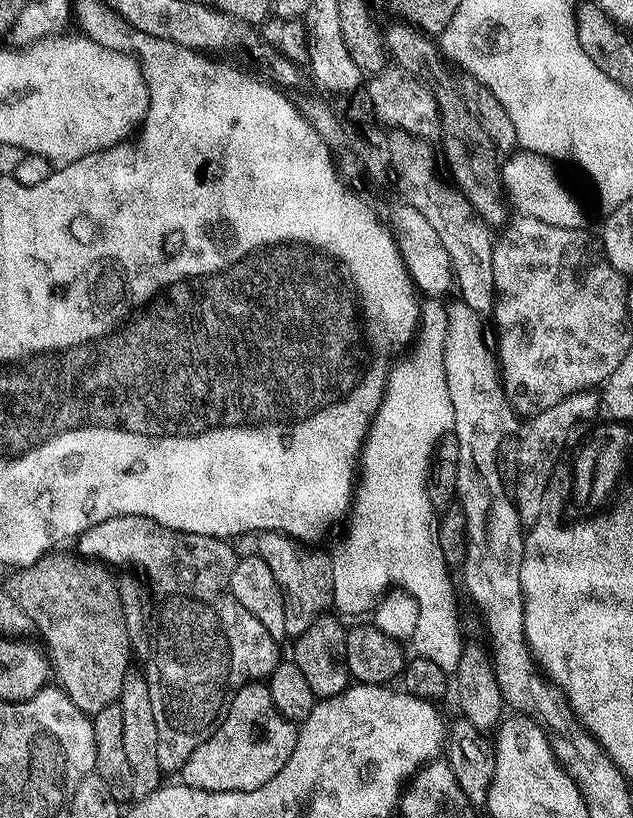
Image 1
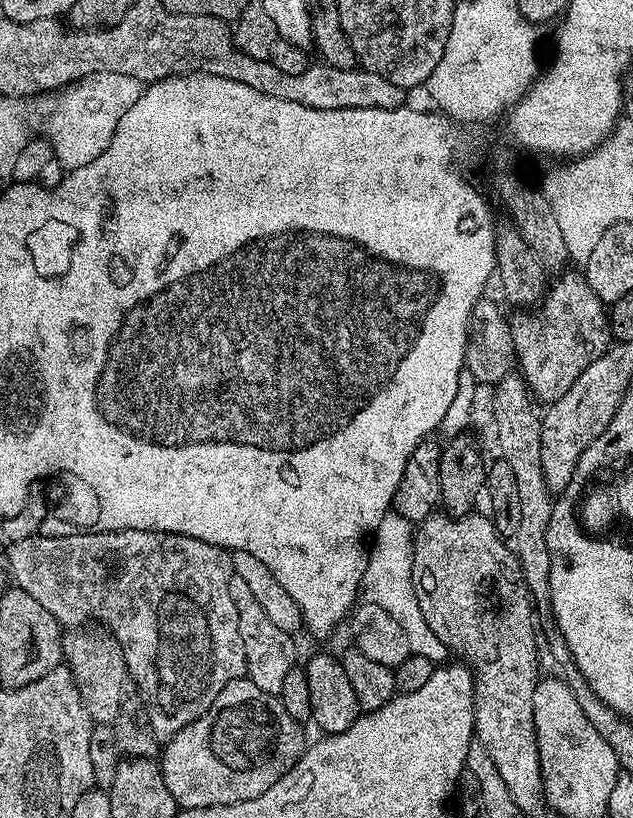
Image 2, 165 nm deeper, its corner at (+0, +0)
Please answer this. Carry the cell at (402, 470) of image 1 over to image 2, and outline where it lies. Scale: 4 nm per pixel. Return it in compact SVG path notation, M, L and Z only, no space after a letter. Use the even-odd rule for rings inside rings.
M395 514L382 518L370 540L370 551L367 553L368 565L360 583L359 595L363 603L382 606L390 618L398 621L398 626L406 630L406 642L410 642L412 654L422 654L422 658L430 658L434 662L444 662L450 653L445 644L438 642L438 637L430 626L426 626L426 618L418 607L418 598L412 589L412 538L413 521Z

